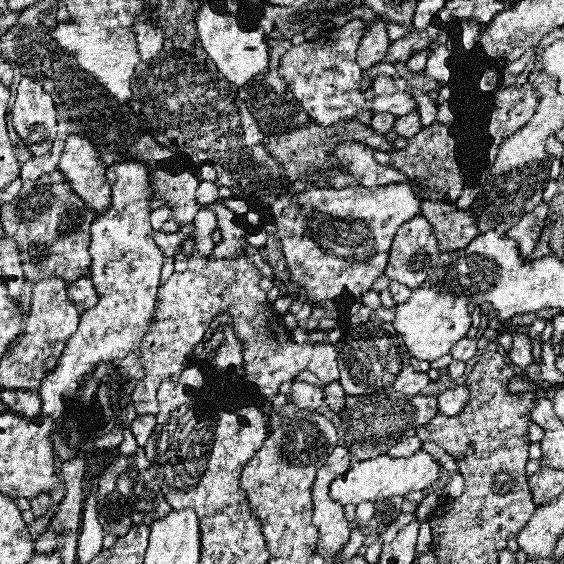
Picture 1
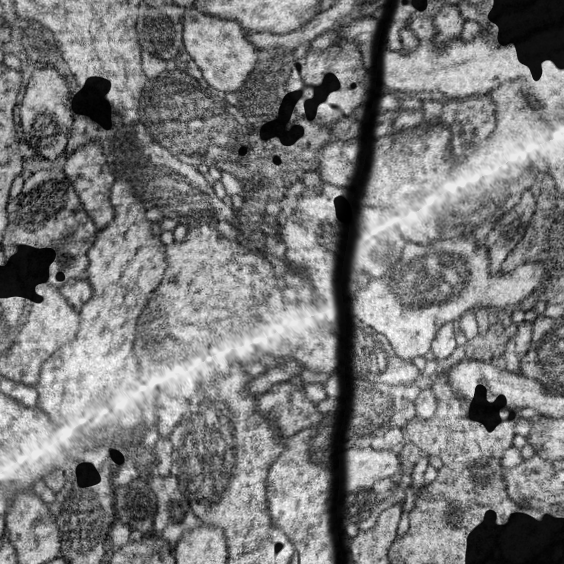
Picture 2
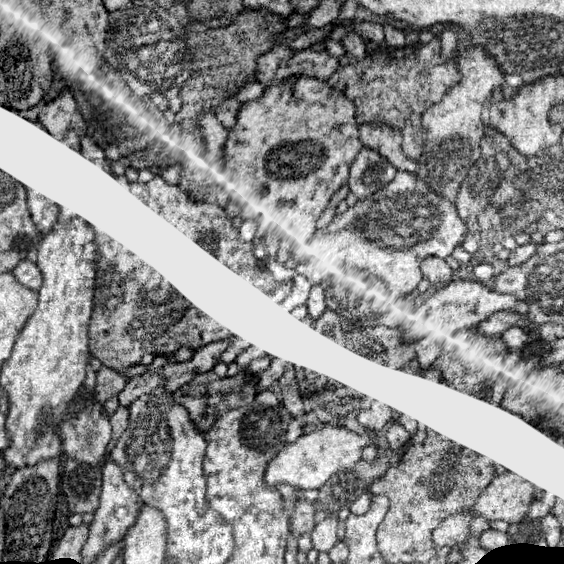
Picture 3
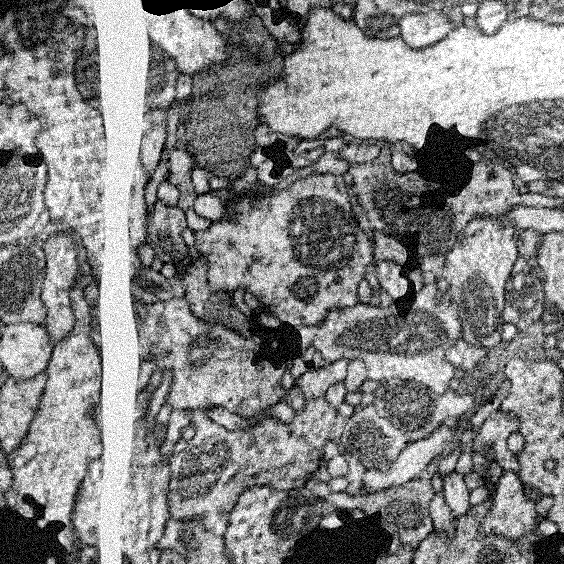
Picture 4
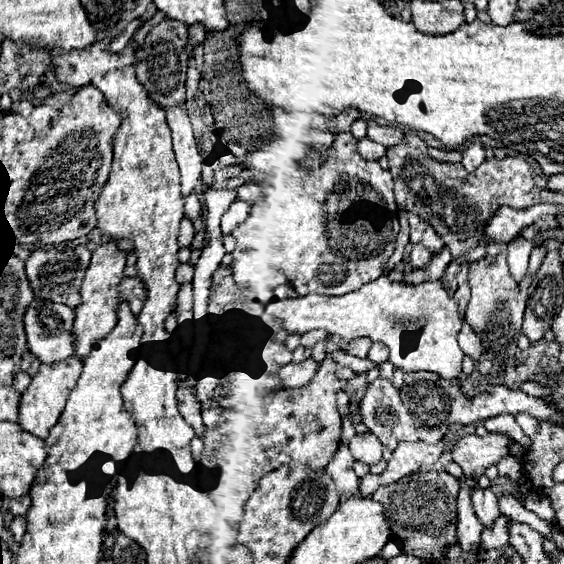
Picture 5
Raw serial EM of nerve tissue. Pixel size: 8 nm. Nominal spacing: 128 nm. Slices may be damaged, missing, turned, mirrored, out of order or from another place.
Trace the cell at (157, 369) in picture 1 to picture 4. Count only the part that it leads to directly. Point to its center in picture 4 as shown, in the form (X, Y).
(214, 367)

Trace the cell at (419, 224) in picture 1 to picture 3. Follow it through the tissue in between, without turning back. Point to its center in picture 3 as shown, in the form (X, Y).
(371, 173)

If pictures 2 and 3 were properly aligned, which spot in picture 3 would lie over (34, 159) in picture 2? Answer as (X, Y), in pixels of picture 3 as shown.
(7, 103)

